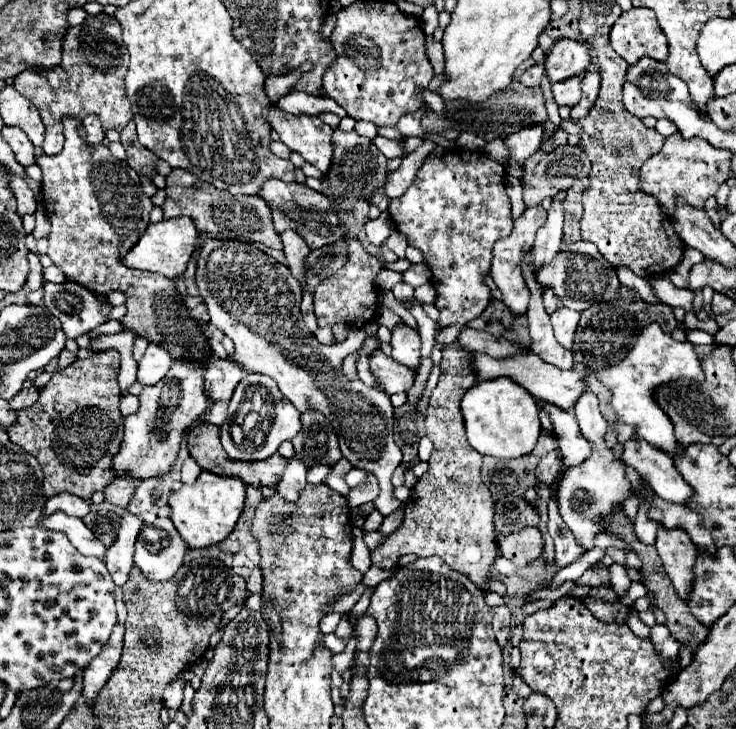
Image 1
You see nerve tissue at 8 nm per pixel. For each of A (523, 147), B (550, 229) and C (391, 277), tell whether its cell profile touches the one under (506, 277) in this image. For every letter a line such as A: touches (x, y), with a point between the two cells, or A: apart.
A: apart
B: touches (537, 230)
C: apart

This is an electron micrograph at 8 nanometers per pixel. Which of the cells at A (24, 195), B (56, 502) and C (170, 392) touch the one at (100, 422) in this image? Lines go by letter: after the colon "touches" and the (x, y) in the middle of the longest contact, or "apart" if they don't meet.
A: apart
B: touches (71, 494)
C: touches (119, 448)

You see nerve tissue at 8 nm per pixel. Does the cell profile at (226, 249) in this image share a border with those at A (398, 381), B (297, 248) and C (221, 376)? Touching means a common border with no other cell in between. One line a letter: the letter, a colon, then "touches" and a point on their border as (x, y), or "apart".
A: touches (384, 392)
B: touches (294, 276)
C: touches (236, 364)

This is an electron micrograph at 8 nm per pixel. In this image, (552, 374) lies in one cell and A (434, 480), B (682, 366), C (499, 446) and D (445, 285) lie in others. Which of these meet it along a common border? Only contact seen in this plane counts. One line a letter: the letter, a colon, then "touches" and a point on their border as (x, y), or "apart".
A: touches (473, 367)
B: touches (609, 397)
C: touches (514, 383)
D: apart

